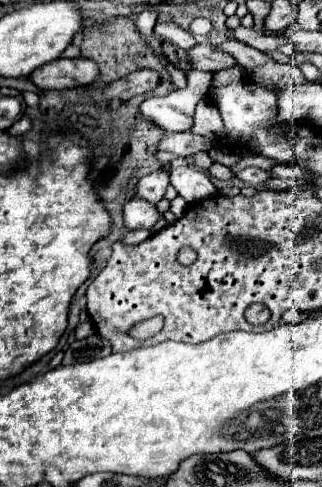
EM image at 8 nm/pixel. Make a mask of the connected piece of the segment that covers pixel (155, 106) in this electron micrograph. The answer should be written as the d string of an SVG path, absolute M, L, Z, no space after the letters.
M191 69L187 73L187 85L165 97L149 97L139 105L139 113L151 119L165 133L187 131L193 125L193 109L209 91L213 73Z

